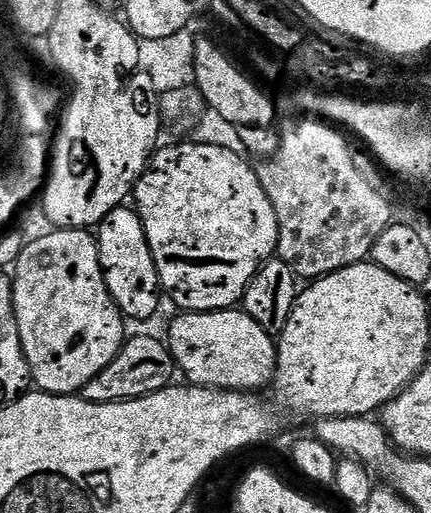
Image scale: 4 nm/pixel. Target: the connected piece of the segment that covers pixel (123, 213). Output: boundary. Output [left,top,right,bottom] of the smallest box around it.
[97,205,161,320]

